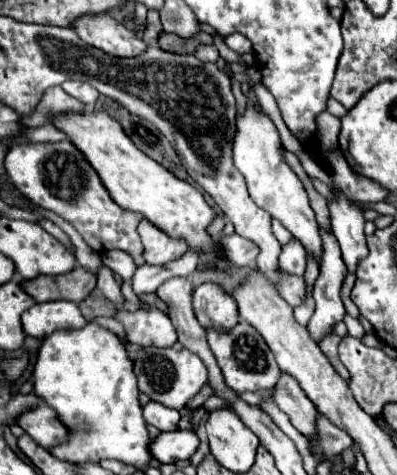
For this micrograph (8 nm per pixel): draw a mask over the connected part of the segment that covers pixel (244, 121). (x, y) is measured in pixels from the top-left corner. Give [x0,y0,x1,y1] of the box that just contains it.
[234,100,322,266]

